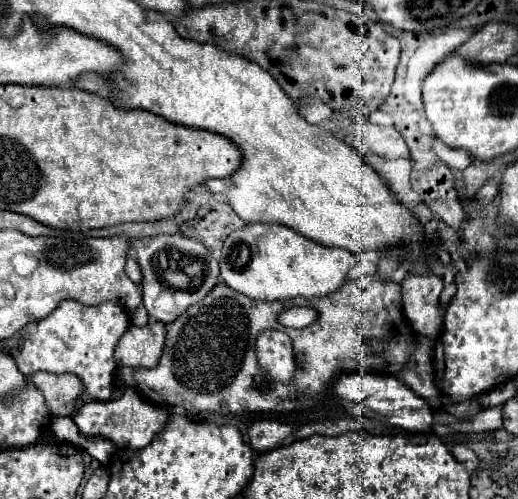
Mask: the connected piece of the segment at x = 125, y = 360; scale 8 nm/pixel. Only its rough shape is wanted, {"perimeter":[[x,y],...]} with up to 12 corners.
{"perimeter":[[152,321],[130,327],[116,345],[116,363],[154,367],[166,329]]}

